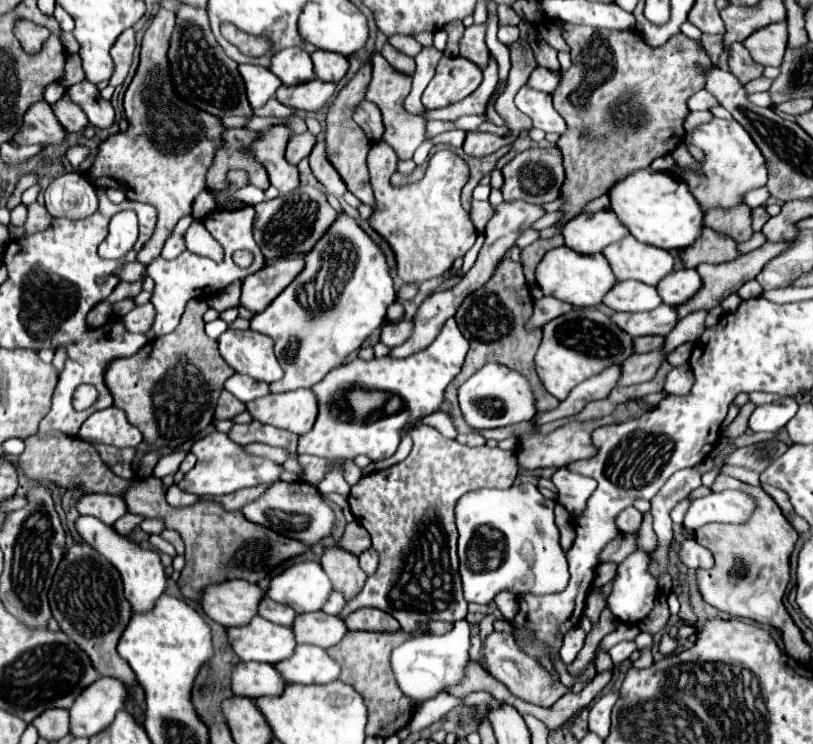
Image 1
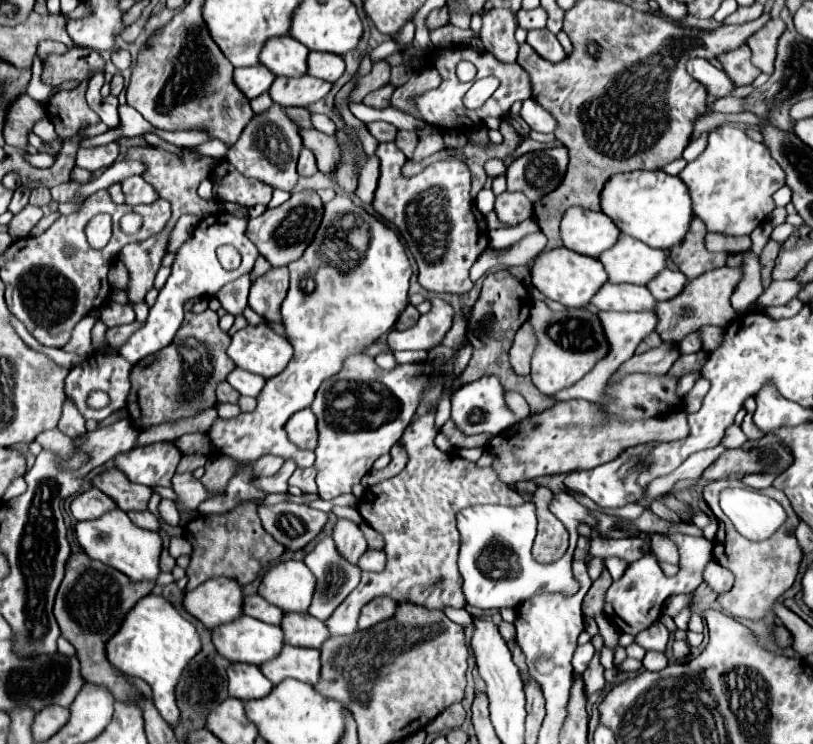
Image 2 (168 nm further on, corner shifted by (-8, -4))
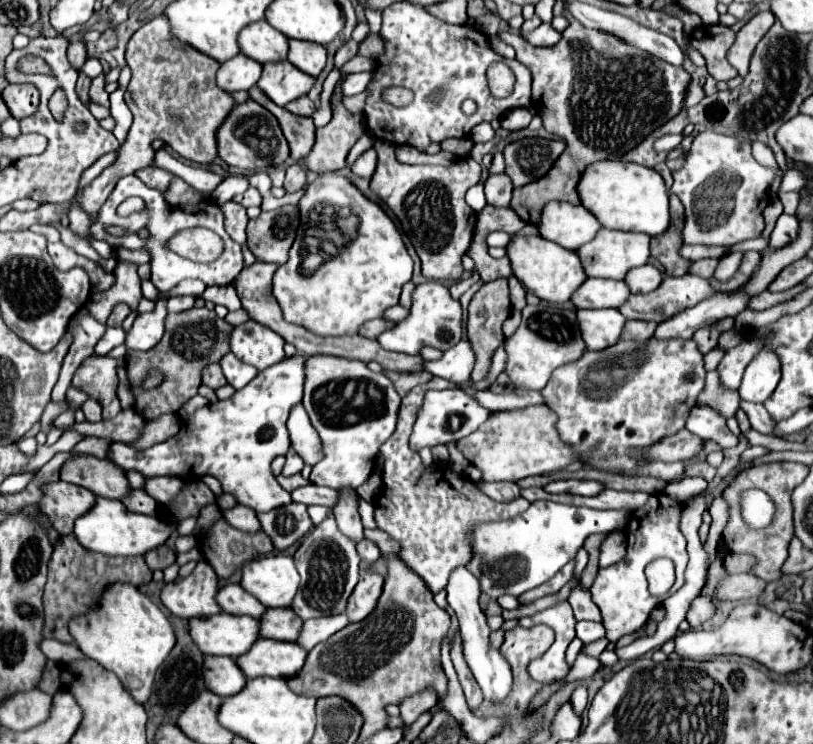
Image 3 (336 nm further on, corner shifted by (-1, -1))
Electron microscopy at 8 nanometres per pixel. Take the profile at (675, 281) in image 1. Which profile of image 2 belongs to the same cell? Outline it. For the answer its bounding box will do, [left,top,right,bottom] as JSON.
[648,269,688,301]

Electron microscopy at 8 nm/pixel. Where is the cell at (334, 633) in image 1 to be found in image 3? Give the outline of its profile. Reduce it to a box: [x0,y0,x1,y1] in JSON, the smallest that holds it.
[259,608,303,642]

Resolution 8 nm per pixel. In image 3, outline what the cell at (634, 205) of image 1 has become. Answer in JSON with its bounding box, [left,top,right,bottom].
[577,162,669,236]

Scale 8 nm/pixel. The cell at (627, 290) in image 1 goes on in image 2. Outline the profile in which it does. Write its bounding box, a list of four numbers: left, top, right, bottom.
[592,285,656,311]

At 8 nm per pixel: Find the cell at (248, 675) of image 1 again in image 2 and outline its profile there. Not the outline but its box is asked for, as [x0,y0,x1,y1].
[228,663,274,701]

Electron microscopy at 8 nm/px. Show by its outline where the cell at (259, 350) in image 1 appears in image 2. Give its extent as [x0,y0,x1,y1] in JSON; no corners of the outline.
[226,323,292,379]

